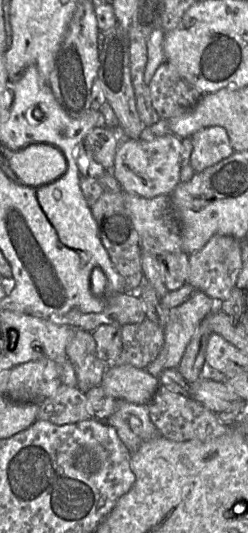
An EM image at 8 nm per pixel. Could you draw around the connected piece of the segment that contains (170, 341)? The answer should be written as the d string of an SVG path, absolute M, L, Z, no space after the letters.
M200 290L183 304L169 310L164 328L164 345L146 370L159 379L161 372L178 368L185 349L201 321L219 304Z

